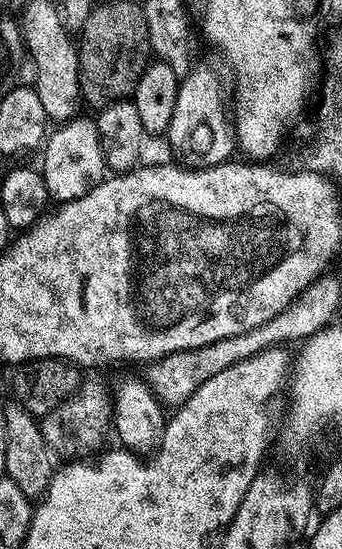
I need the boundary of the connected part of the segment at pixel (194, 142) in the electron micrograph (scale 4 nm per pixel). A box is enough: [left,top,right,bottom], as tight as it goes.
[165,69,237,170]

